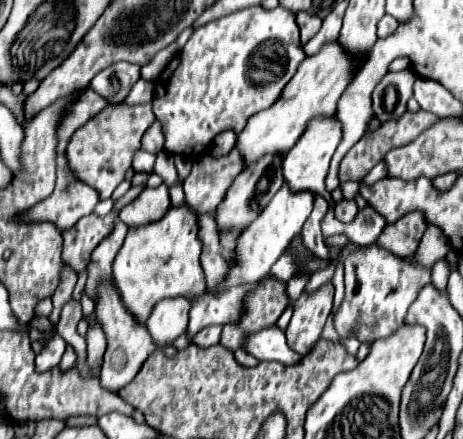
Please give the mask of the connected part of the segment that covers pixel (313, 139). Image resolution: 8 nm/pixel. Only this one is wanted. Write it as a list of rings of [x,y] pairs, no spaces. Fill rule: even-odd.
[[[335,116],[333,118],[313,118],[307,124],[307,130],[299,138],[299,142],[283,158],[283,176],[293,192],[311,190],[313,194],[323,194],[327,200],[331,200],[331,196],[325,190],[325,178],[327,178],[331,156],[337,150],[341,136],[343,136],[341,122]]]

